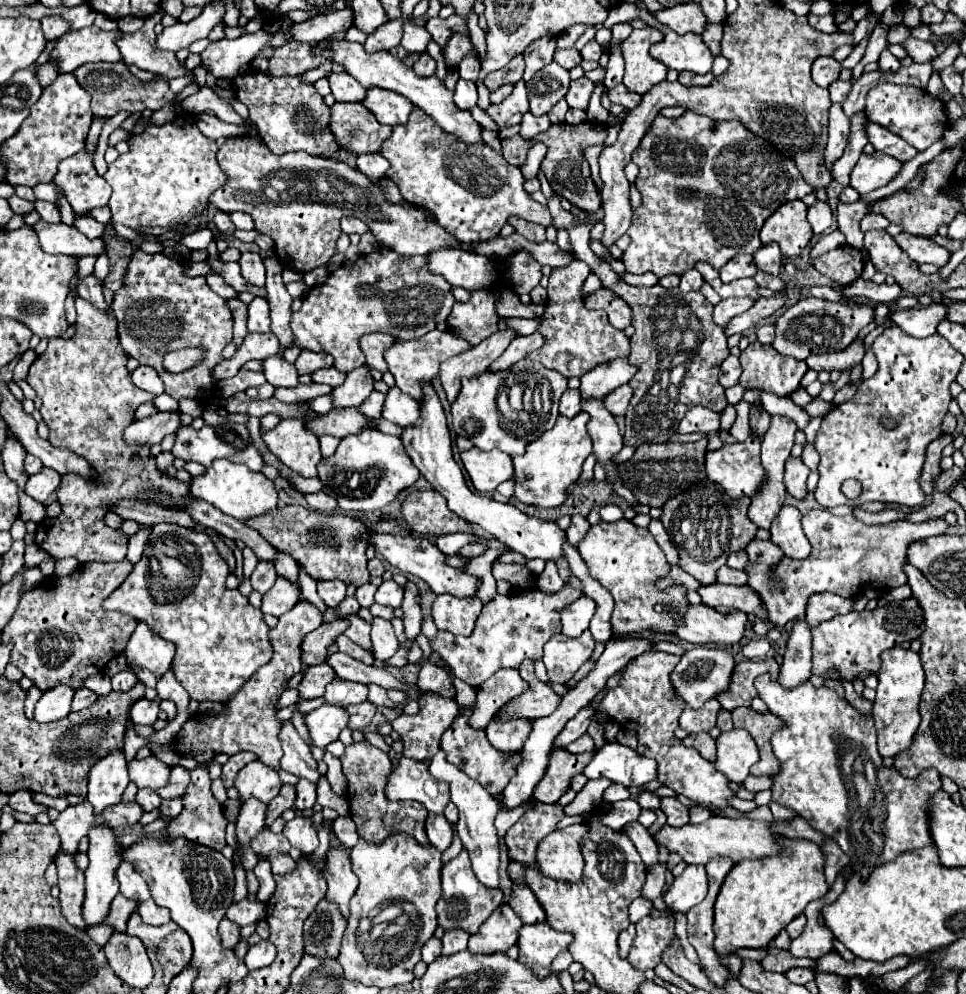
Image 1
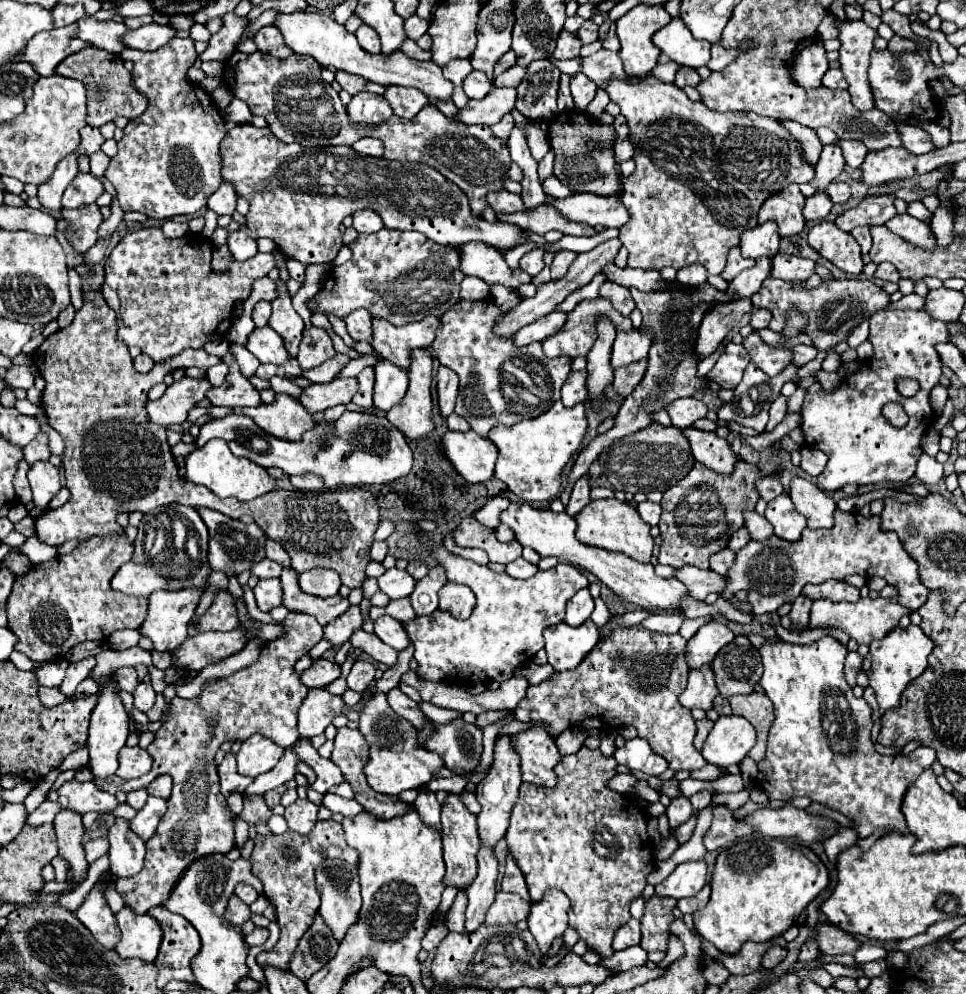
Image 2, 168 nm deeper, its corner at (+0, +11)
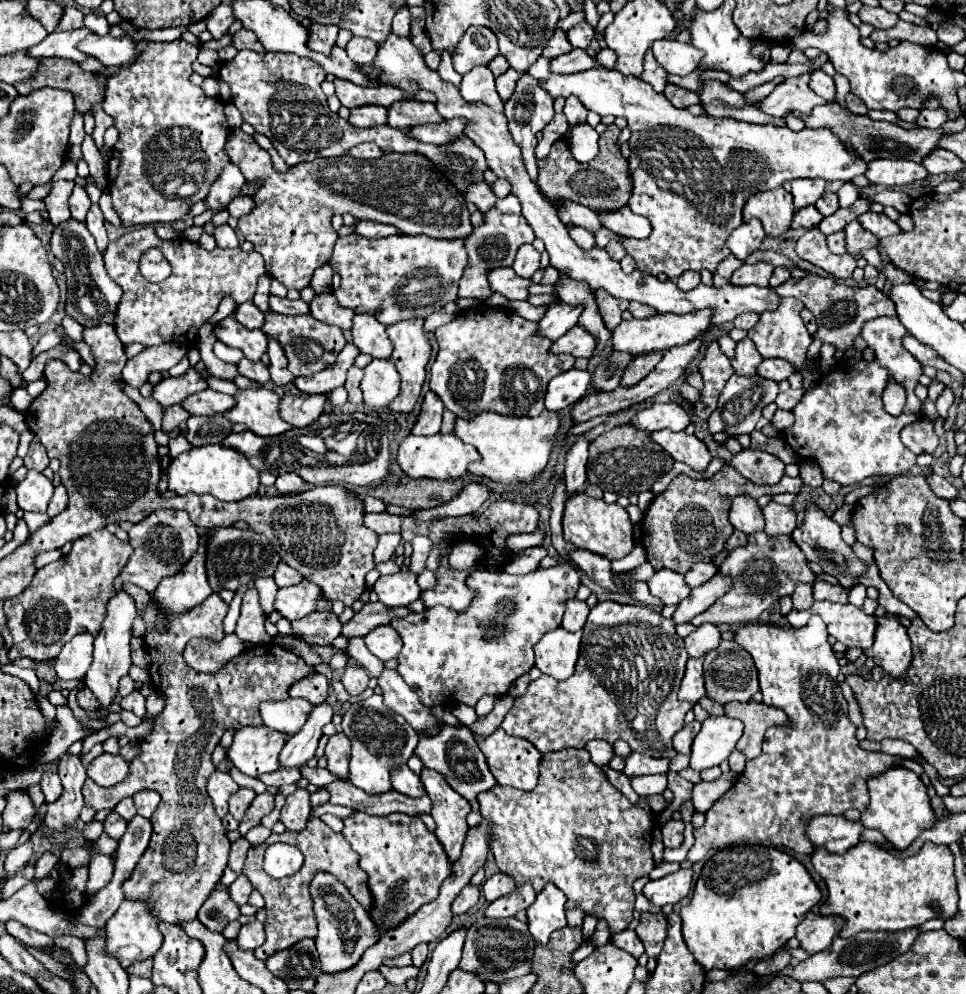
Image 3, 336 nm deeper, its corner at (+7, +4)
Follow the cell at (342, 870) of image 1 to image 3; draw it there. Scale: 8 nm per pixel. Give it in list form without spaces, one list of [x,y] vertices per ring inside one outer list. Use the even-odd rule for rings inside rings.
[[[318,872],[310,884],[310,892],[314,898],[314,912],[318,918],[316,950],[322,964],[322,972],[336,974],[350,970],[352,966],[356,966],[356,962],[360,962],[366,948],[370,948],[376,940],[380,940],[380,930],[376,930],[376,924],[370,920],[366,910],[332,874]]]

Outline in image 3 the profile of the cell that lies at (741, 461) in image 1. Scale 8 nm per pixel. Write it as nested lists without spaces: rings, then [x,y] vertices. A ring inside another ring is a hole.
[[[660,430],[660,432],[652,432],[650,438],[652,438],[652,442],[660,444],[674,460],[680,460],[698,472],[706,470],[706,466],[712,460],[706,444],[686,432]]]

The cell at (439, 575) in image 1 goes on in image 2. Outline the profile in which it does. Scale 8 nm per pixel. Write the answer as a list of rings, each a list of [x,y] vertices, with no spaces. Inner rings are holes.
[[[425,531],[409,533],[397,541],[399,549],[407,553],[429,553],[437,565],[445,567],[447,581],[469,585],[477,597],[475,611],[467,621],[459,621],[443,611],[435,611],[427,617],[403,623],[413,645],[415,659],[419,663],[419,677],[445,683],[485,683],[505,681],[513,669],[527,665],[535,653],[543,647],[543,629],[561,623],[565,617],[565,603],[583,587],[589,585],[587,577],[569,563],[559,563],[549,571],[539,571],[535,577],[521,581],[509,575],[489,571],[475,561],[453,555],[443,543],[435,543]]]

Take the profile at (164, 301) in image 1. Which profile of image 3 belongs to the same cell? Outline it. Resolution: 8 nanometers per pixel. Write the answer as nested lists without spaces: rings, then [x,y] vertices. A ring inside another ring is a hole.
[[[152,226],[132,230],[110,242],[104,252],[104,262],[108,276],[124,290],[116,312],[118,338],[122,344],[140,342],[144,346],[158,346],[164,342],[182,342],[192,346],[196,342],[198,328],[216,314],[224,296],[232,296],[238,304],[250,300],[256,292],[258,278],[266,274],[264,260],[254,250],[244,252],[240,248],[214,248],[208,252],[198,242],[182,238],[160,242]],[[150,246],[160,246],[172,266],[172,274],[162,284],[146,282],[138,268],[140,256]]]

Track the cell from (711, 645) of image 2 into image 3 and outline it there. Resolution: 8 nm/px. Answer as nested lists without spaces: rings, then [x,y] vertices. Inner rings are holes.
[[[714,624],[698,626],[692,634],[688,634],[684,638],[684,642],[686,642],[688,656],[700,658],[700,656],[708,654],[710,650],[714,650],[720,644],[720,630]]]

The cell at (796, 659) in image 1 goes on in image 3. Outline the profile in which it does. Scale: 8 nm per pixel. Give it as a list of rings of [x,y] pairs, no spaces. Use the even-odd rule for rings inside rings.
[[[800,582],[800,586],[796,586],[796,590],[794,590],[794,594],[792,594],[792,600],[794,600],[794,608],[796,608],[796,610],[808,610],[808,608],[814,604],[812,584]]]

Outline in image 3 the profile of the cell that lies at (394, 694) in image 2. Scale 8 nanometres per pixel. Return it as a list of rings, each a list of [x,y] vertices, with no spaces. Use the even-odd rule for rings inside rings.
[[[442,726],[436,736],[422,736],[416,746],[416,754],[420,756],[420,760],[424,762],[426,768],[440,772],[444,776],[444,780],[452,786],[452,790],[456,790],[460,796],[464,796],[472,804],[476,802],[476,796],[480,792],[490,790],[496,784],[494,776],[488,770],[482,750],[478,748],[474,736],[470,734],[470,728],[466,728],[466,726],[462,726],[462,728]]]

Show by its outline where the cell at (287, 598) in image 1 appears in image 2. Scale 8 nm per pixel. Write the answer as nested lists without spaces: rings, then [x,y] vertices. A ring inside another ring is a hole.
[[[263,579],[253,589],[257,605],[261,611],[271,611],[283,603],[283,587],[279,579]]]

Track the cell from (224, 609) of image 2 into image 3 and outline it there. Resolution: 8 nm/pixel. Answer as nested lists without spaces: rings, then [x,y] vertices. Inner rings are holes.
[[[212,594],[196,606],[196,610],[172,618],[168,630],[156,630],[160,606],[150,598],[142,608],[142,620],[146,624],[144,644],[152,656],[148,672],[152,684],[166,696],[166,706],[158,714],[152,732],[140,740],[140,754],[130,762],[130,772],[124,782],[100,788],[92,780],[86,780],[82,786],[84,802],[94,810],[114,810],[124,796],[134,796],[146,788],[156,790],[162,796],[162,802],[152,816],[154,834],[150,846],[140,858],[132,878],[124,882],[124,896],[148,902],[152,914],[170,924],[192,922],[200,906],[216,890],[222,872],[228,866],[230,840],[226,838],[226,828],[220,818],[216,818],[212,800],[206,792],[206,782],[216,770],[212,764],[214,746],[228,728],[260,726],[262,718],[258,706],[264,700],[286,700],[288,688],[294,682],[314,674],[314,668],[300,656],[279,645],[276,646],[278,650],[272,650],[268,645],[244,650],[228,662],[228,666],[212,674],[192,670],[182,658],[186,644],[196,636],[214,642],[222,640],[226,612],[228,604],[218,594]],[[180,828],[188,828],[190,836],[180,836]]]

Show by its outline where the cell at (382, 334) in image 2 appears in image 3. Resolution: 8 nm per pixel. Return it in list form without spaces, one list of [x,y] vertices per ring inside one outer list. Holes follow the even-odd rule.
[[[354,314],[352,338],[362,354],[370,354],[374,358],[390,358],[392,354],[386,326],[380,324],[372,314]]]

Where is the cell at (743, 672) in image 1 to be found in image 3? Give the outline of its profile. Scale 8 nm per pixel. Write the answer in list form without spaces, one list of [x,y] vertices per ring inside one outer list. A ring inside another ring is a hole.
[[[722,640],[720,646],[704,656],[704,678],[706,678],[706,696],[726,704],[732,700],[748,702],[754,692],[758,692],[758,670],[752,662],[752,656],[732,640]]]

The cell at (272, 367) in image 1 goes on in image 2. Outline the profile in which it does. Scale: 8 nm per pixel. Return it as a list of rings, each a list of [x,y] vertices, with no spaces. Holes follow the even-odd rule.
[[[263,327],[263,329],[255,329],[249,335],[247,341],[247,349],[261,361],[261,363],[273,363],[277,367],[285,365],[291,357],[287,355],[287,349],[283,347],[283,339],[271,329],[271,327]]]

